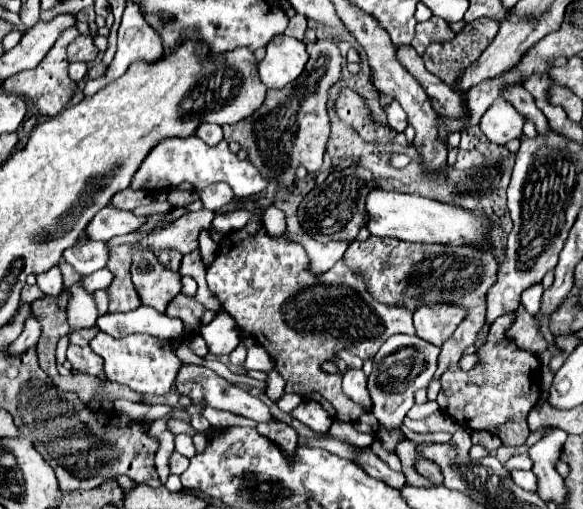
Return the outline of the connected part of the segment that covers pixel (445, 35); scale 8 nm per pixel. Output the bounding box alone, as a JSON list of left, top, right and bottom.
[412,17,456,55]

